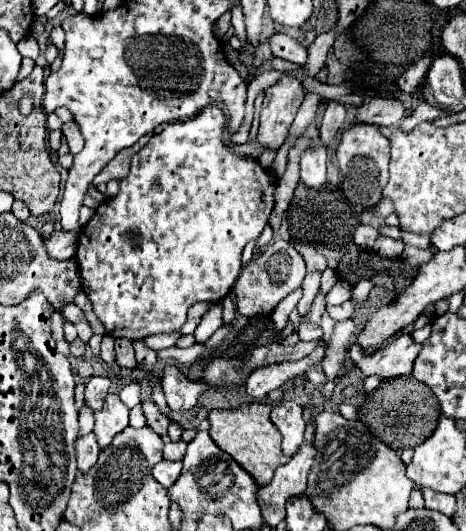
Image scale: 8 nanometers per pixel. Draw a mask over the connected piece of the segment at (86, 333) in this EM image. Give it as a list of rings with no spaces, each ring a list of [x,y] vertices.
[[[67,304],[67,306],[61,310],[61,316],[77,328],[79,338],[87,344],[87,342],[89,342],[89,338],[93,336],[93,332],[91,332],[89,320],[87,320],[87,318],[85,318],[85,314],[81,312],[81,308],[79,308],[79,306],[75,306],[75,304]]]

